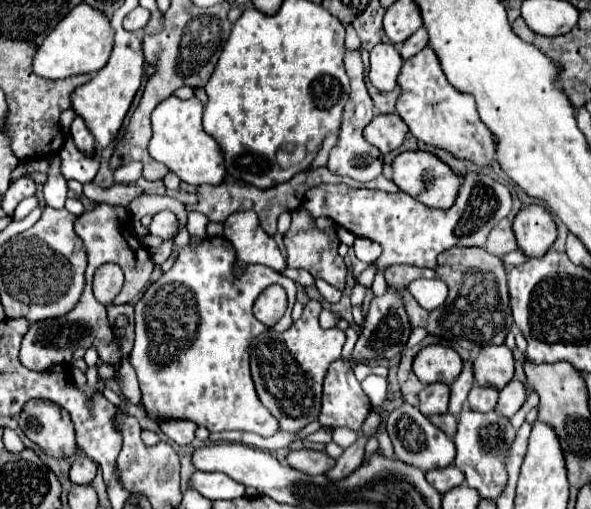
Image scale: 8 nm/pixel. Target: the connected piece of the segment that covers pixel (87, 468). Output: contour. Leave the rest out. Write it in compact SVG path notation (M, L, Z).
M81 456L73 460L71 470L69 470L69 480L73 484L91 484L95 474L97 474L97 464L91 458Z

